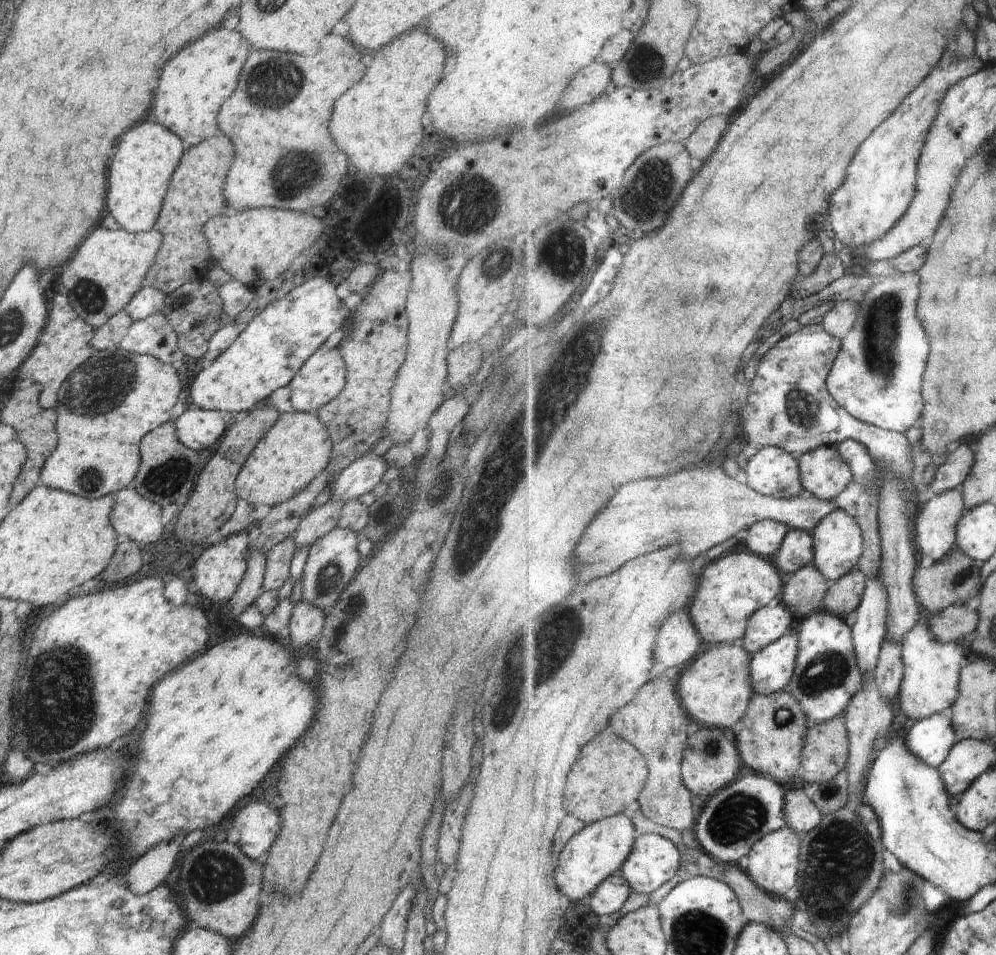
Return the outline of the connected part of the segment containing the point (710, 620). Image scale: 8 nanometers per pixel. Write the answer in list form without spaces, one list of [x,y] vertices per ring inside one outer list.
[[[756,553],[726,554],[721,559],[709,562],[708,568],[698,576],[700,590],[689,612],[707,644],[726,644],[744,639],[754,614],[768,606],[782,592],[782,578],[778,568]]]

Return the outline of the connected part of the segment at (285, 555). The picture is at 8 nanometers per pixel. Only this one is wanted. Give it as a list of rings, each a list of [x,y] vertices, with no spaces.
[[[293,536],[282,540],[278,546],[274,546],[266,553],[266,570],[264,570],[263,591],[275,592],[290,576],[290,561],[296,549]]]

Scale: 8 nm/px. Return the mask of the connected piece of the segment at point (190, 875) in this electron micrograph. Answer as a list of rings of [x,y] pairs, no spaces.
[[[202,842],[184,856],[180,866],[180,888],[184,913],[200,927],[214,930],[226,938],[240,938],[258,914],[258,894],[262,884],[262,861],[254,862],[238,845],[230,842]]]

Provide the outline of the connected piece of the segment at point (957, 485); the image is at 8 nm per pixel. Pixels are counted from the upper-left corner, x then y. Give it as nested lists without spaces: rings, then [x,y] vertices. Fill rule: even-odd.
[[[958,444],[935,472],[931,484],[934,493],[940,495],[950,490],[962,489],[963,484],[974,472],[976,459],[977,452],[974,452],[974,446]]]

